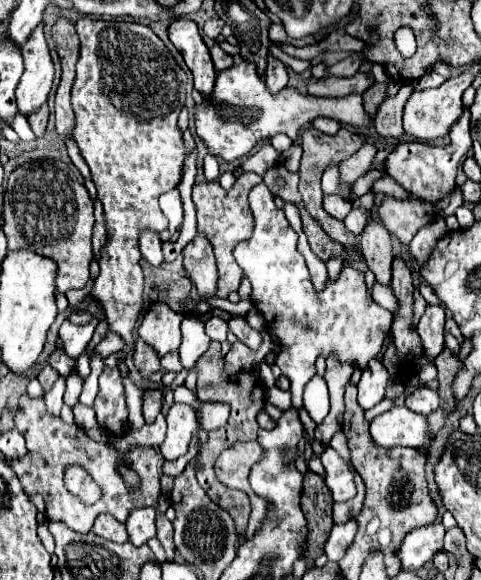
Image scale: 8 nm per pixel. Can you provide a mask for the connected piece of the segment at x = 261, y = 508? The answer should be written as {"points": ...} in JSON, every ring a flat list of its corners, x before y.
{"points":[[257,496,256,501,251,501,251,513,249,516,249,528,247,528,247,538,251,538,255,534,255,530,261,526,265,514,268,512,267,501,264,498]]}

